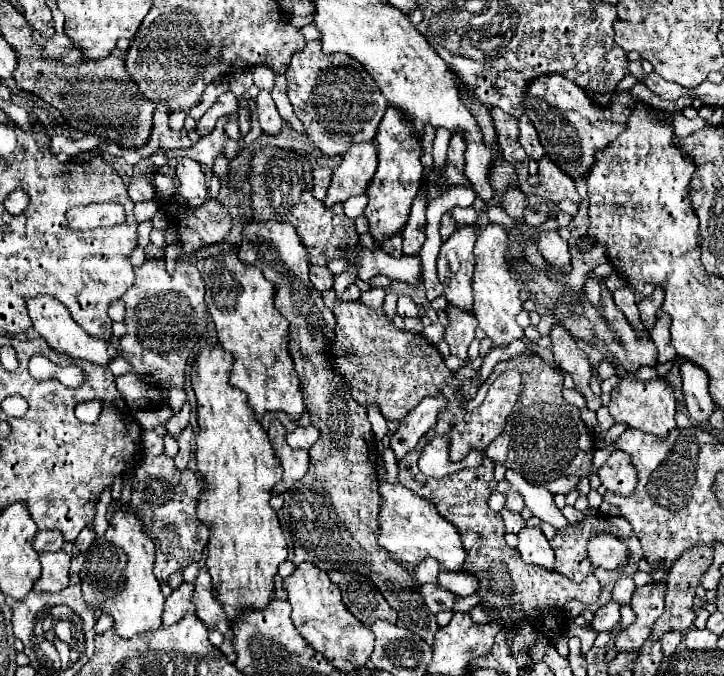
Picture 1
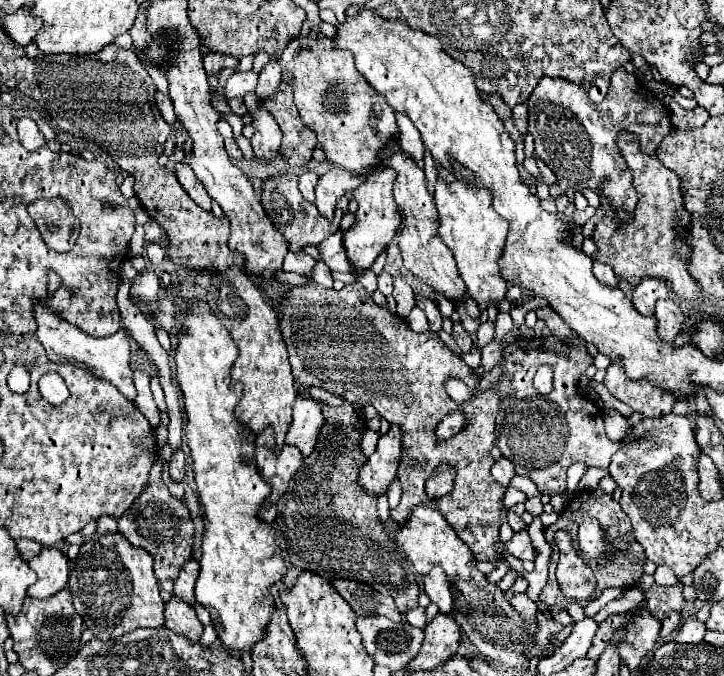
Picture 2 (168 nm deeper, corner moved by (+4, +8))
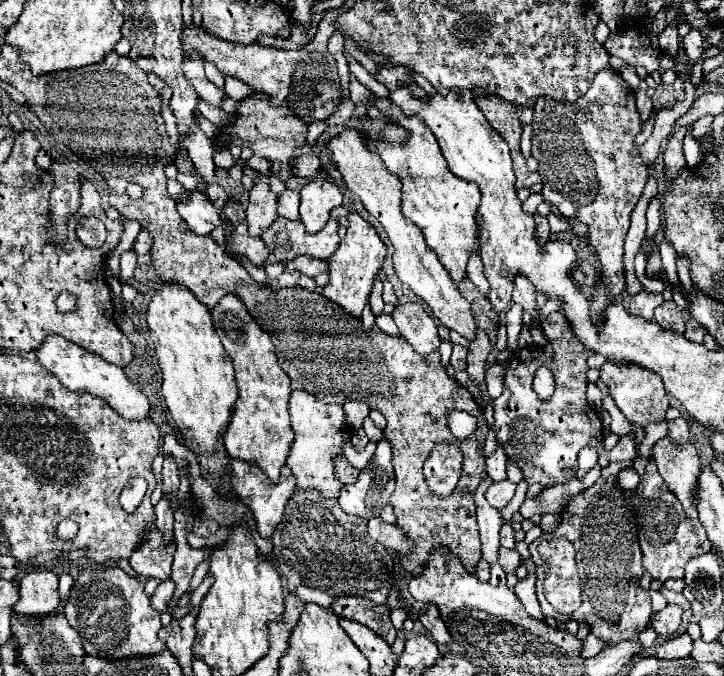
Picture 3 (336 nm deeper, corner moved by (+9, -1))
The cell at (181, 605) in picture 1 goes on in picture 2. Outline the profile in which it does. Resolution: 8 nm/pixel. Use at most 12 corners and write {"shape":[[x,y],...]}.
{"shape":[[182,599],[166,603],[166,627],[200,641],[202,623]]}

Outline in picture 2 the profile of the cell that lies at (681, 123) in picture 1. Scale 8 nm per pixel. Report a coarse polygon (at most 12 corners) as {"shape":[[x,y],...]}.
{"shape":[[620,69],[602,103],[540,79],[528,99],[536,157],[562,191],[598,191],[632,213],[618,149],[654,153],[664,103]]}

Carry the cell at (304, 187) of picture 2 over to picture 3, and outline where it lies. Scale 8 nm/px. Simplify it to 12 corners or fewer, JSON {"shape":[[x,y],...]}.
{"shape":[[285,190],[277,198],[277,212],[299,220],[301,196],[297,190]]}

